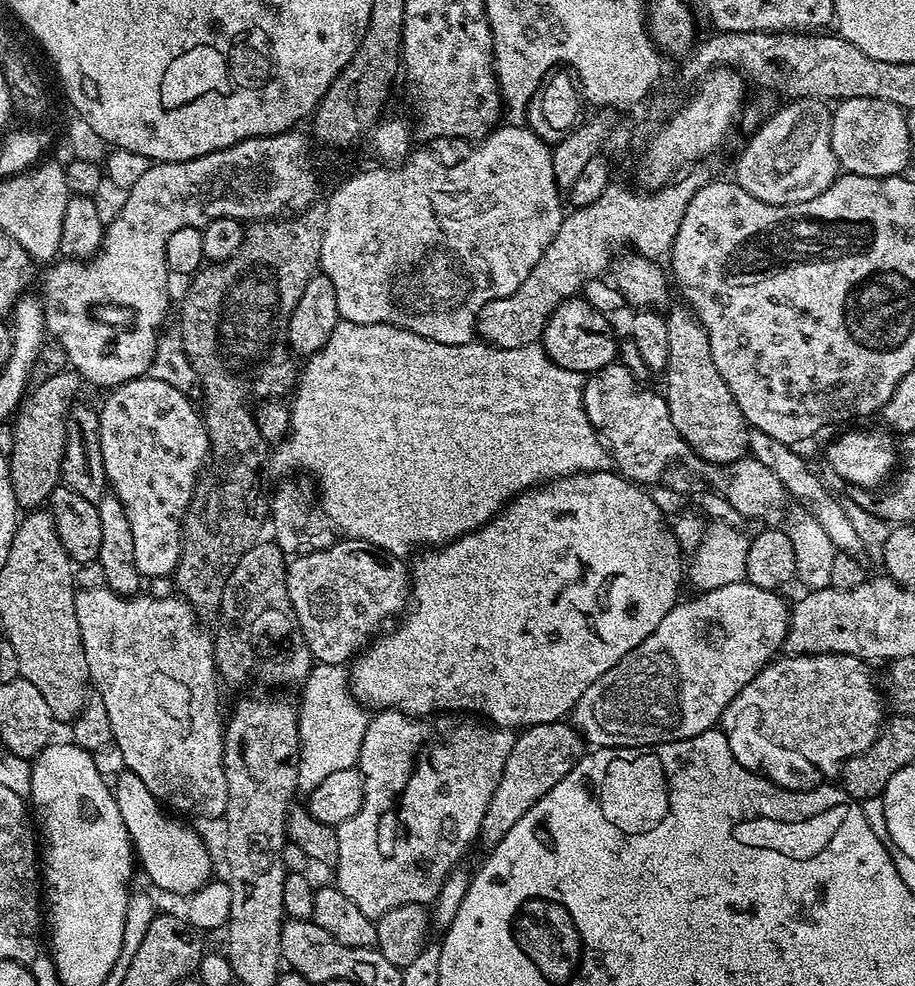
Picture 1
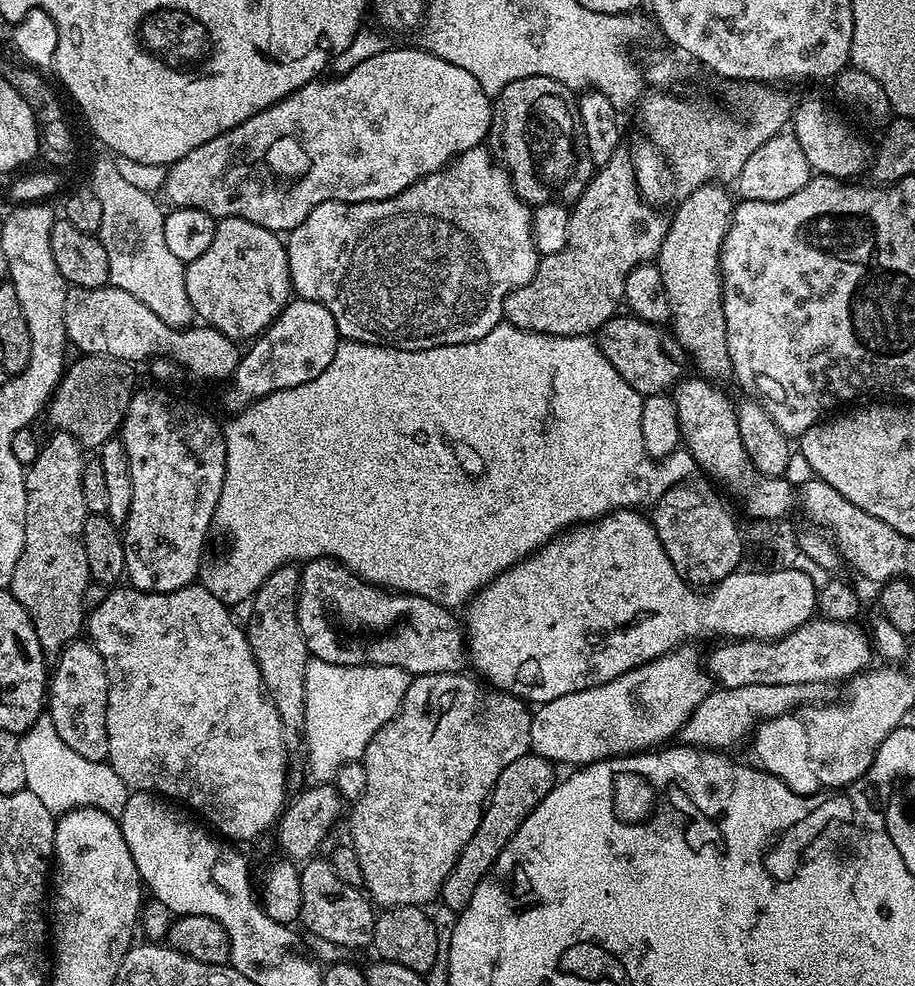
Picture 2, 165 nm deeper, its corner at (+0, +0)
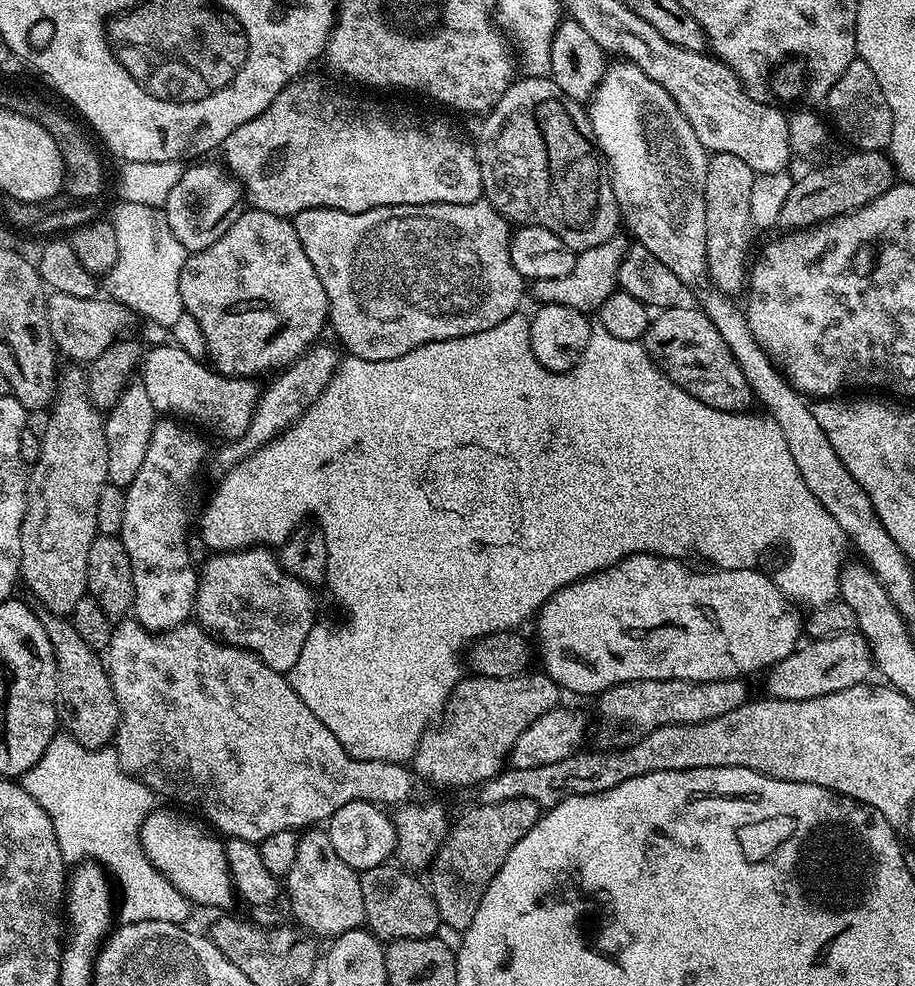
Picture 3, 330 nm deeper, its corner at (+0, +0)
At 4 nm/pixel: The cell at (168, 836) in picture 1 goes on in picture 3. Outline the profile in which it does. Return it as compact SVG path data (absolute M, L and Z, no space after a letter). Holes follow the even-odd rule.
M176 806L168 807L172 808L153 807L152 813L142 822L140 841L142 842L142 850L146 854L146 858L193 905L205 904L208 908L220 908L216 910L231 909L228 907L231 906L232 900L234 901L234 889L232 879L228 873L226 854L224 853L225 841L219 835L209 831L199 819L196 819L197 821L191 820L184 813L187 811L181 810Z

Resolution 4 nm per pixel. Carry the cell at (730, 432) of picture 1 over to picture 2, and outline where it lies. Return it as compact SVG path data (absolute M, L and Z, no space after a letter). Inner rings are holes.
M720 182L693 188L668 220L666 238L654 263L660 268L670 298L670 332L677 344L696 363L701 377L720 382L732 371L730 350L726 346L726 314L722 304L720 251L732 225L734 199Z

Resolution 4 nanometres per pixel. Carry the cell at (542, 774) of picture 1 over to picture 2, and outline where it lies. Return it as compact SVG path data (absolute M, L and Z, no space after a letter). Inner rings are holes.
M529 754L510 762L510 766L506 766L506 770L498 774L498 782L492 793L488 795L478 830L474 830L462 854L458 854L458 862L454 862L454 870L450 870L446 882L442 882L439 899L444 906L458 914L468 905L470 898L474 898L474 890L478 890L478 882L482 882L482 878L486 878L488 871L494 867L498 854L506 850L518 826L526 822L526 818L539 806L542 798L546 798L546 794L550 794L552 787L557 784L558 775L556 776L555 771L557 772L557 769L552 761Z

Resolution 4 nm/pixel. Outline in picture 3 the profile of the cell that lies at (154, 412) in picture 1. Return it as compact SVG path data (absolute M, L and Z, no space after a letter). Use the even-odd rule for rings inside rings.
M176 418L157 419L150 434L150 446L146 446L146 458L142 462L134 482L124 493L126 518L122 518L120 541L130 554L130 566L134 578L134 619L147 632L165 632L189 623L196 606L198 572L192 569L192 552L188 549L188 499L192 496L192 483L204 468L204 440L199 431L191 432L187 423Z

